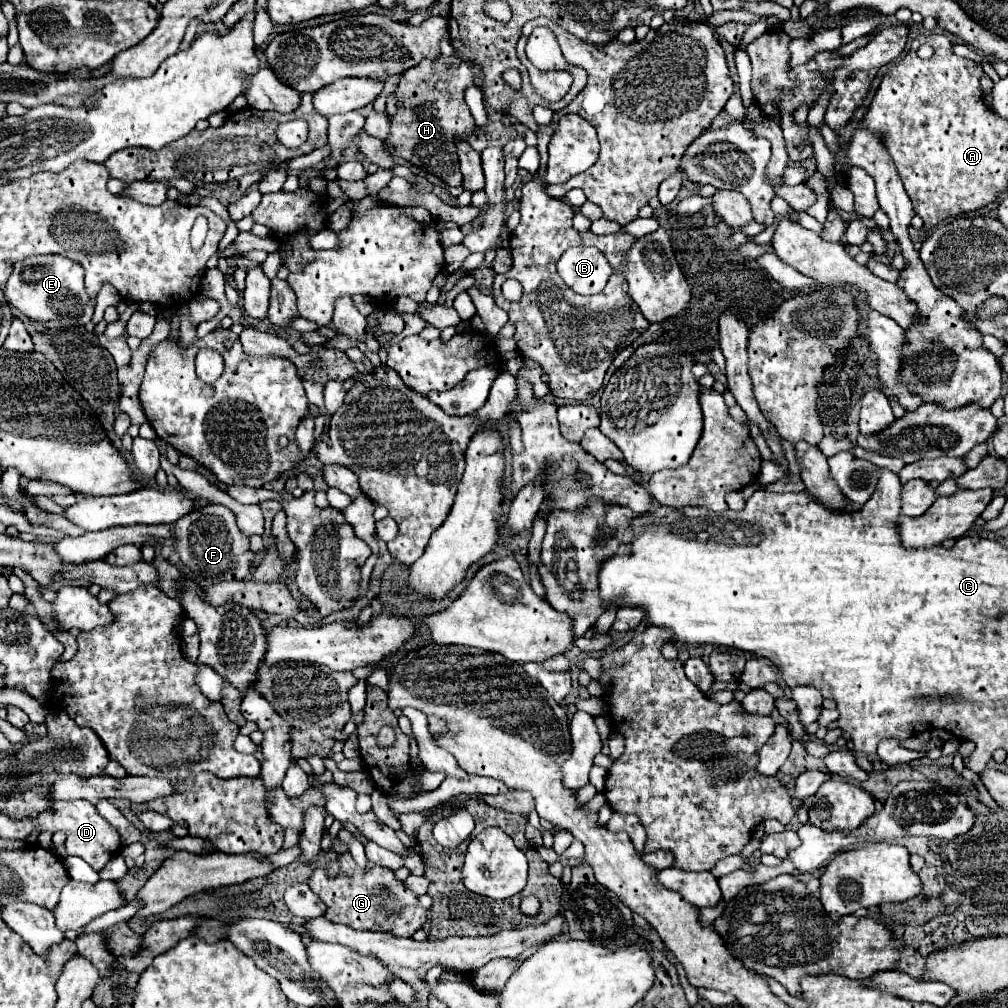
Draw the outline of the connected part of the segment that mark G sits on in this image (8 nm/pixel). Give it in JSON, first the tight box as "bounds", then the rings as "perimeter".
{"bounds":[308,852,428,936],"perimeter":[[[348,852],[340,856],[340,876],[328,878],[328,874],[324,874],[324,870],[314,870],[312,876],[308,878],[308,886],[326,904],[324,916],[328,920],[338,922],[338,924],[346,924],[356,930],[374,930],[374,932],[396,934],[396,936],[412,936],[418,928],[422,928],[422,924],[428,918],[428,910],[424,910],[418,904],[418,898],[410,890],[406,890],[400,880],[394,878],[392,870],[388,870],[384,866],[372,866],[372,864],[368,864],[368,868],[360,868]]]}

